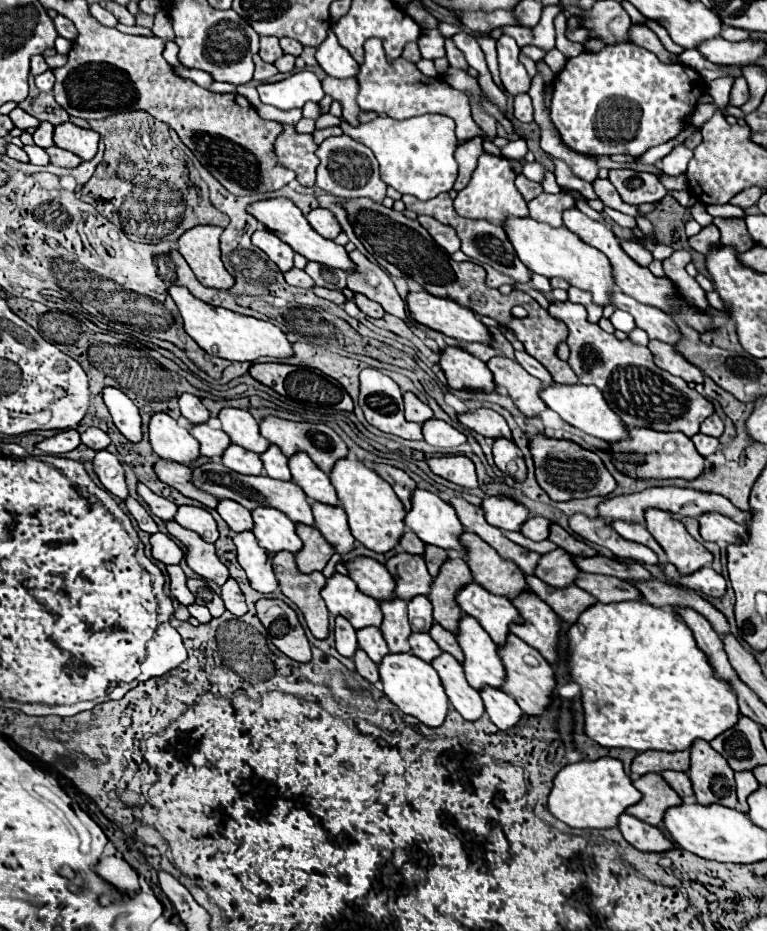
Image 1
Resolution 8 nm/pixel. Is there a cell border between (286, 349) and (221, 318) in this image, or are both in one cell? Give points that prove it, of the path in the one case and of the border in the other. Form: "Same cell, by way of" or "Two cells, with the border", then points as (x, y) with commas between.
Same cell, by way of (253, 335)

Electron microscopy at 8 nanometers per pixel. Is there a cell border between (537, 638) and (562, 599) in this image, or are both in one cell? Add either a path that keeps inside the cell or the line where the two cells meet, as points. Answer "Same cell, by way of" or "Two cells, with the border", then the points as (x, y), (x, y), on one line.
Two cells, with the border (528, 589), (533, 590), (544, 600), (556, 612), (562, 622)

